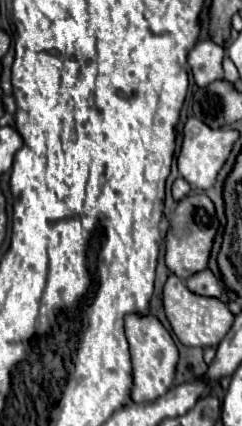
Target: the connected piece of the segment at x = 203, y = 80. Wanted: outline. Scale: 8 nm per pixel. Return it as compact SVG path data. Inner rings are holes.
M211 38L201 40L189 54L189 66L195 76L197 86L207 88L215 80L223 80L223 56L225 48L217 46Z

